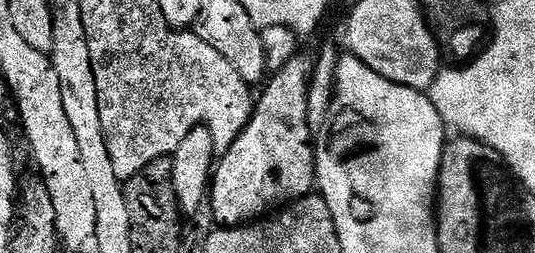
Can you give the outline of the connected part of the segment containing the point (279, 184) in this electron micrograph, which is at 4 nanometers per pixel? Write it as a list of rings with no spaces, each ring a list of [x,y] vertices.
[[[300,54],[277,71],[267,81],[265,92],[261,96],[259,93],[247,127],[234,146],[219,157],[210,180],[210,204],[212,200],[212,216],[217,225],[239,228],[259,221],[313,191],[316,153],[314,130],[308,124],[308,87],[313,67],[313,61]]]

